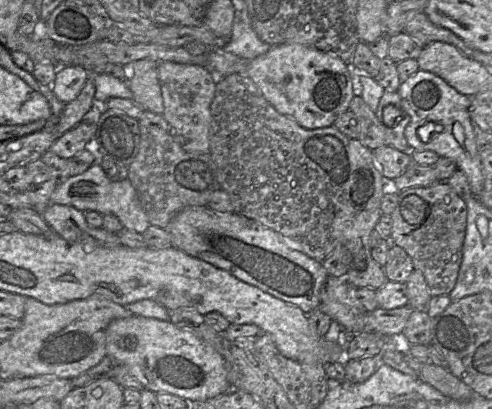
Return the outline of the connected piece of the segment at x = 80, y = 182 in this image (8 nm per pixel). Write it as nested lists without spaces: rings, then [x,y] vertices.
[[[99,163],[91,165],[84,173],[72,175],[57,184],[48,204],[73,206],[83,212],[92,210],[105,214],[114,214],[123,227],[142,234],[149,226],[149,220],[138,194],[128,178],[122,181],[112,181]]]

